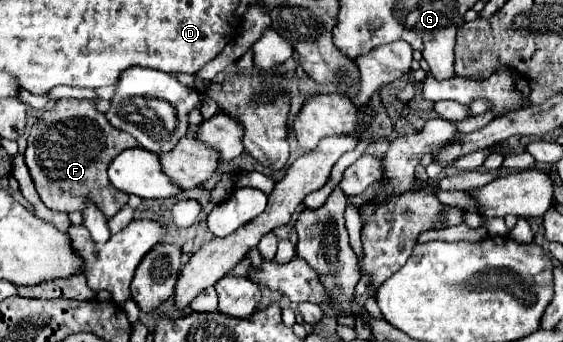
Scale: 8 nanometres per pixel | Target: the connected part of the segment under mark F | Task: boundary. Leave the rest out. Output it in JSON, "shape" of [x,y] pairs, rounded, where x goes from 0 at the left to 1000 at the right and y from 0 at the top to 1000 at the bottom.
{"shape":[[[107,289],[57,365],[43,465],[85,611],[114,623],[146,617],[146,576],[156,576],[188,635],[199,635],[224,594],[227,570],[195,541],[188,494],[213,442],[231,430],[245,430],[245,412],[202,377],[156,289]]]}

